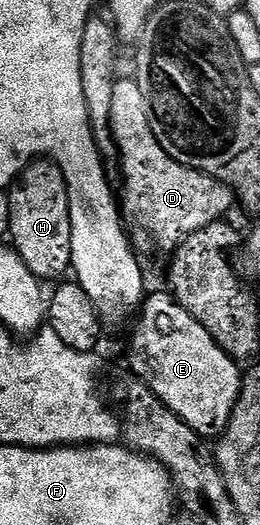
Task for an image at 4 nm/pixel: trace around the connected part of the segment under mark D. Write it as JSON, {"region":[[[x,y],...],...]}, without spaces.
{"region":[[[133,78],[116,79],[113,86],[113,110],[111,111],[111,139],[115,141],[117,165],[123,171],[123,192],[121,188],[121,212],[128,221],[140,224],[153,239],[159,240],[159,248],[166,254],[174,253],[183,241],[188,240],[195,232],[208,228],[211,224],[220,223],[223,216],[233,205],[233,193],[228,184],[214,180],[203,172],[186,168],[174,160],[157,142],[149,126],[149,114],[145,98],[141,95],[141,86]]]}

